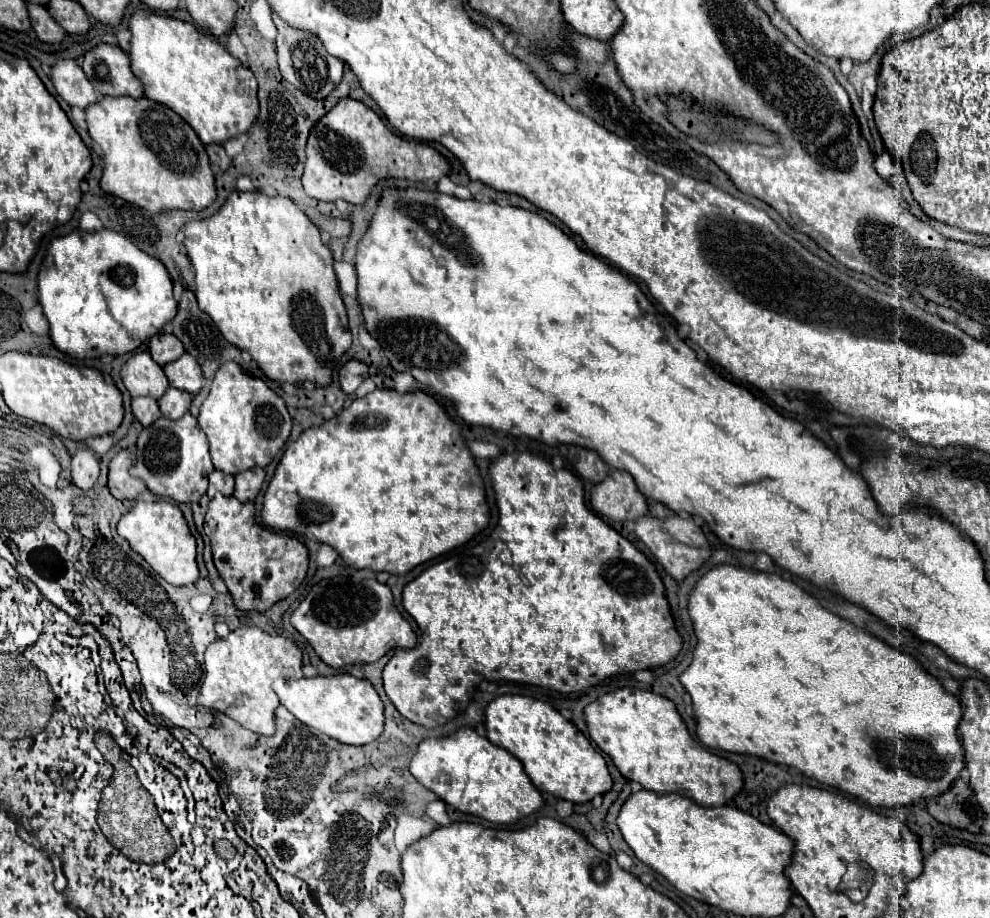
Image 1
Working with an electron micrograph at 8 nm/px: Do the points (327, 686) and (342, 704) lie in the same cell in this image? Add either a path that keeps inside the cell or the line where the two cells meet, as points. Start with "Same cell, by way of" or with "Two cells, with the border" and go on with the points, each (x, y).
Same cell, by way of (336, 694)

